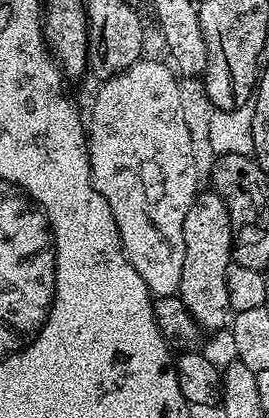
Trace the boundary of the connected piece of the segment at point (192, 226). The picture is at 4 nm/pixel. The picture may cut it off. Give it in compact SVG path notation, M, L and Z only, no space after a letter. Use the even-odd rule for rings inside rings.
M214 189L195 195L183 225L185 232L185 268L181 268L181 284L177 297L183 301L193 320L204 331L219 330L228 325L232 313L227 288L227 269L233 265L231 244L233 227L225 200Z

